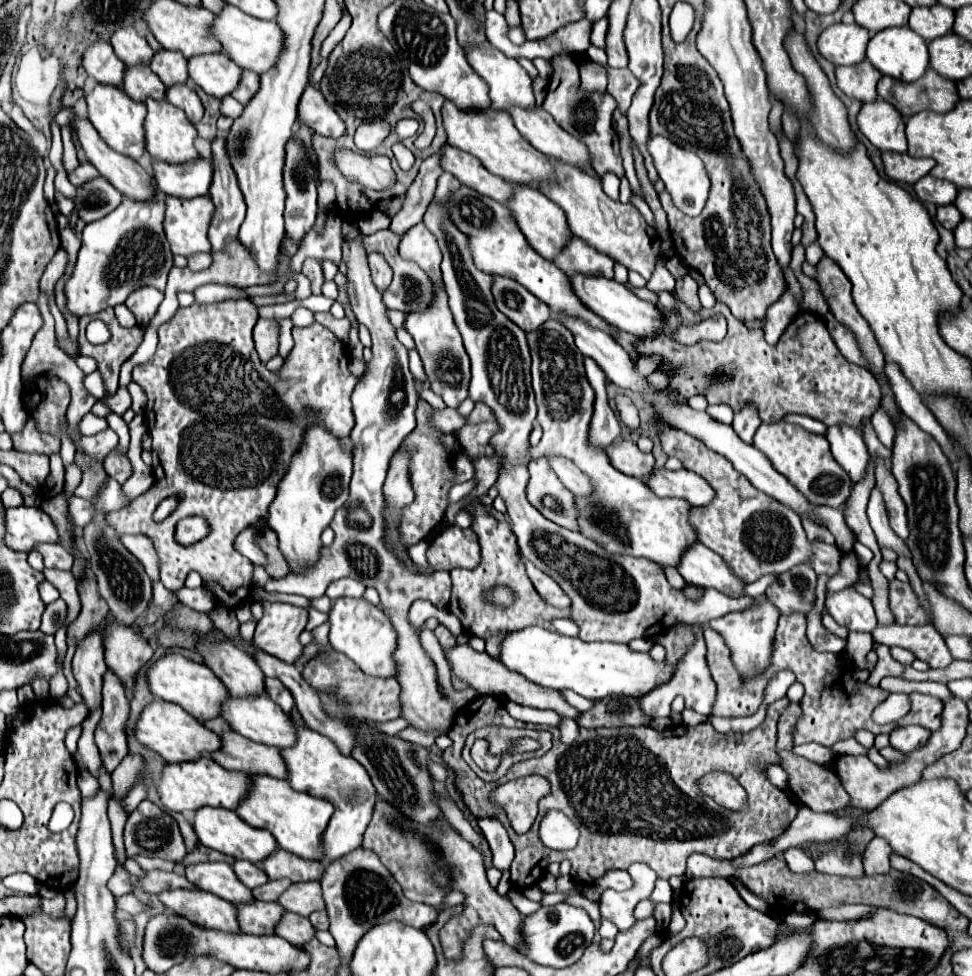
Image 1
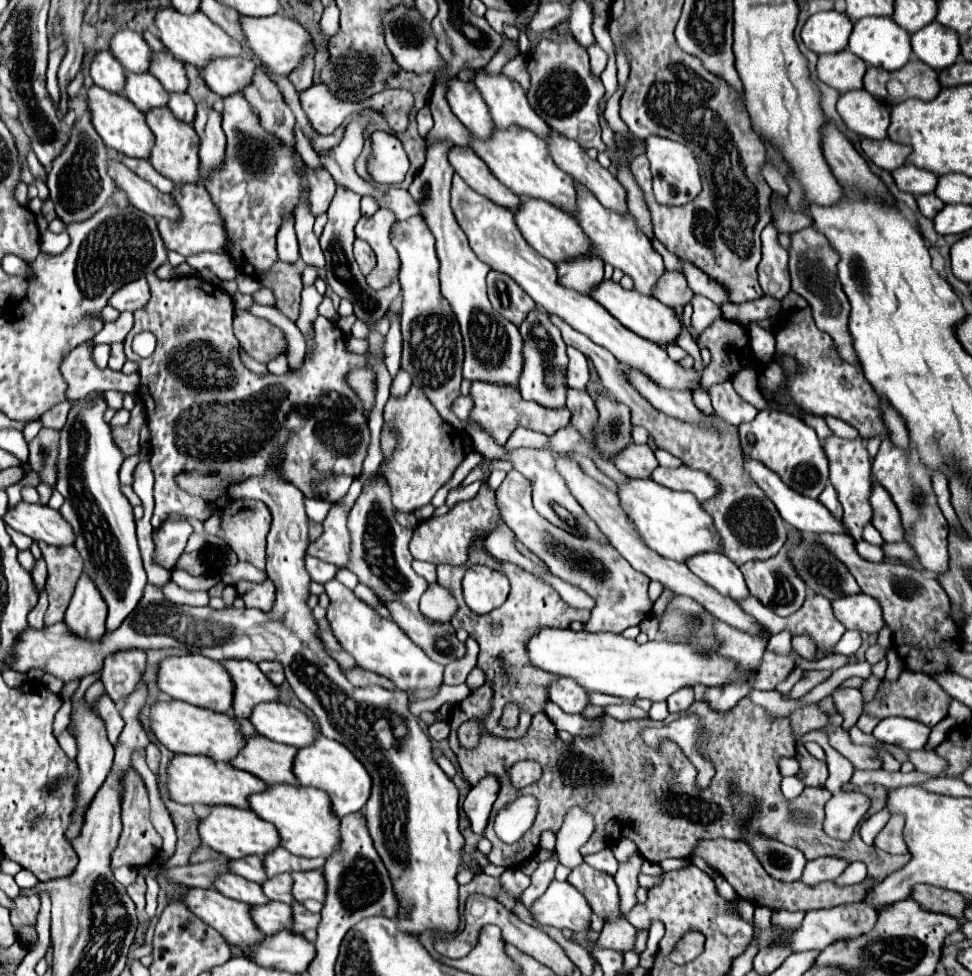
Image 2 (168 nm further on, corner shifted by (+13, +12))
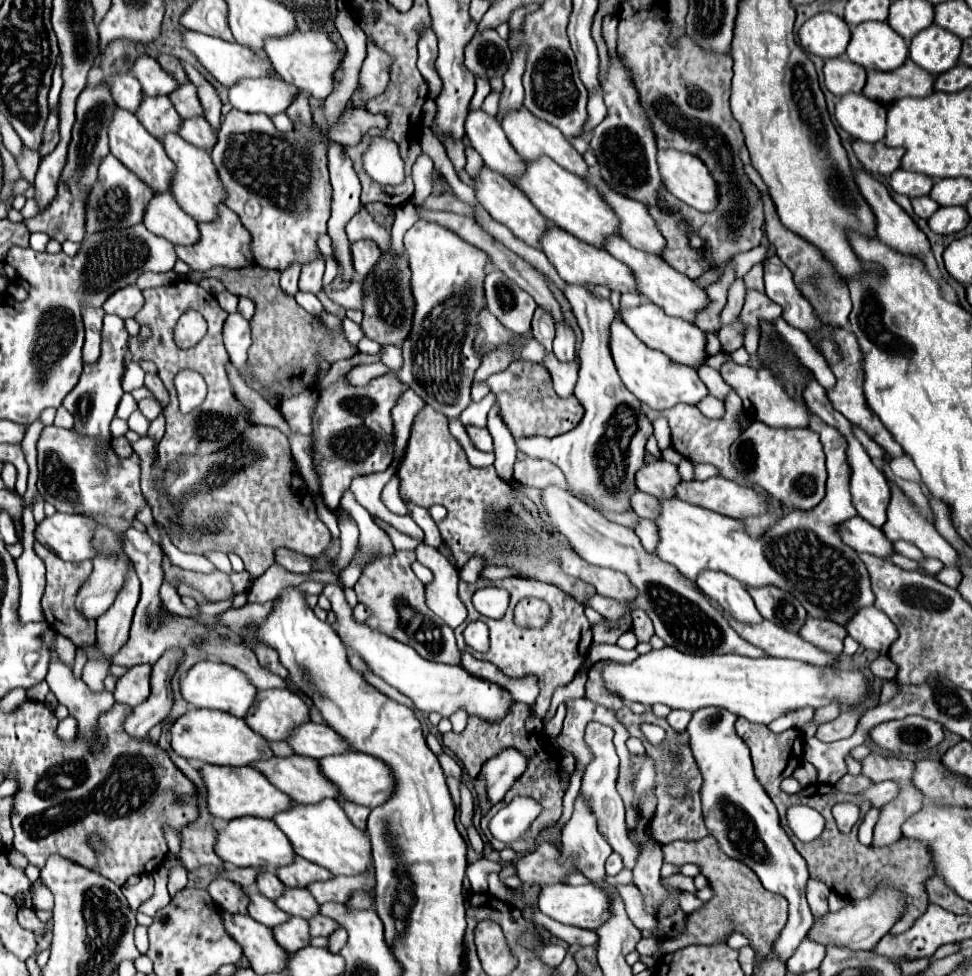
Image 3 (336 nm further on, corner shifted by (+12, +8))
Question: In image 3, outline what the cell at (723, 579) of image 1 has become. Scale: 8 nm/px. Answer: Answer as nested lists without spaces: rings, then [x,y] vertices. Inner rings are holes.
[[[701,572],[697,578],[697,586],[707,594],[713,596],[713,600],[735,620],[743,624],[759,624],[763,622],[761,614],[757,612],[753,598],[749,596],[747,588],[733,580],[731,576],[725,576],[723,572]]]

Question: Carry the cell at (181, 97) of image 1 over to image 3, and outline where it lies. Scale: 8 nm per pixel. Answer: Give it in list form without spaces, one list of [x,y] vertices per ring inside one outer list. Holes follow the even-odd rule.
[[[205,118],[183,120],[179,136],[185,138],[189,144],[201,148],[201,150],[211,150],[217,144],[217,134],[215,134],[213,126],[207,124]]]

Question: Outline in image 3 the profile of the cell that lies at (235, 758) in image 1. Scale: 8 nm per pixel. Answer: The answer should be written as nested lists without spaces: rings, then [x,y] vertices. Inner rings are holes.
[[[289,756],[255,762],[253,768],[267,774],[269,782],[289,794],[297,804],[317,804],[325,798],[337,800],[339,788],[321,776],[321,766],[313,758]]]

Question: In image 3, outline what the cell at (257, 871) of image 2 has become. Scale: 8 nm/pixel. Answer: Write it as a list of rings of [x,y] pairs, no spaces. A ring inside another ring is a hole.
[[[261,872],[261,876],[257,878],[257,888],[263,896],[267,896],[269,900],[277,900],[283,890],[285,890],[285,884],[271,872]]]

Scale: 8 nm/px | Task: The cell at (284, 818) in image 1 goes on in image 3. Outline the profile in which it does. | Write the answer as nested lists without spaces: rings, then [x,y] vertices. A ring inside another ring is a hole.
[[[323,800],[321,804],[311,806],[293,804],[273,820],[291,840],[297,856],[327,868],[335,876],[357,876],[361,872],[367,872],[373,864],[369,834],[365,830],[353,828],[351,820],[345,816],[343,806],[337,800]]]

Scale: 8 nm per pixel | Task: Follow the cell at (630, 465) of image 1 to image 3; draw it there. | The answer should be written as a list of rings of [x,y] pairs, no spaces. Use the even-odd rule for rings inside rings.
[[[653,460],[637,472],[637,488],[655,498],[675,498],[675,488],[681,482],[677,466],[665,460]]]

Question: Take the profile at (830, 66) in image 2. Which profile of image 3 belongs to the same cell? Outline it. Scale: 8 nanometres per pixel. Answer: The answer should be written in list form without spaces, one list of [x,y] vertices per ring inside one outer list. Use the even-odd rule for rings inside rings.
[[[845,56],[829,58],[823,66],[825,86],[831,94],[843,96],[847,92],[861,92],[865,86],[865,68],[853,64]]]

